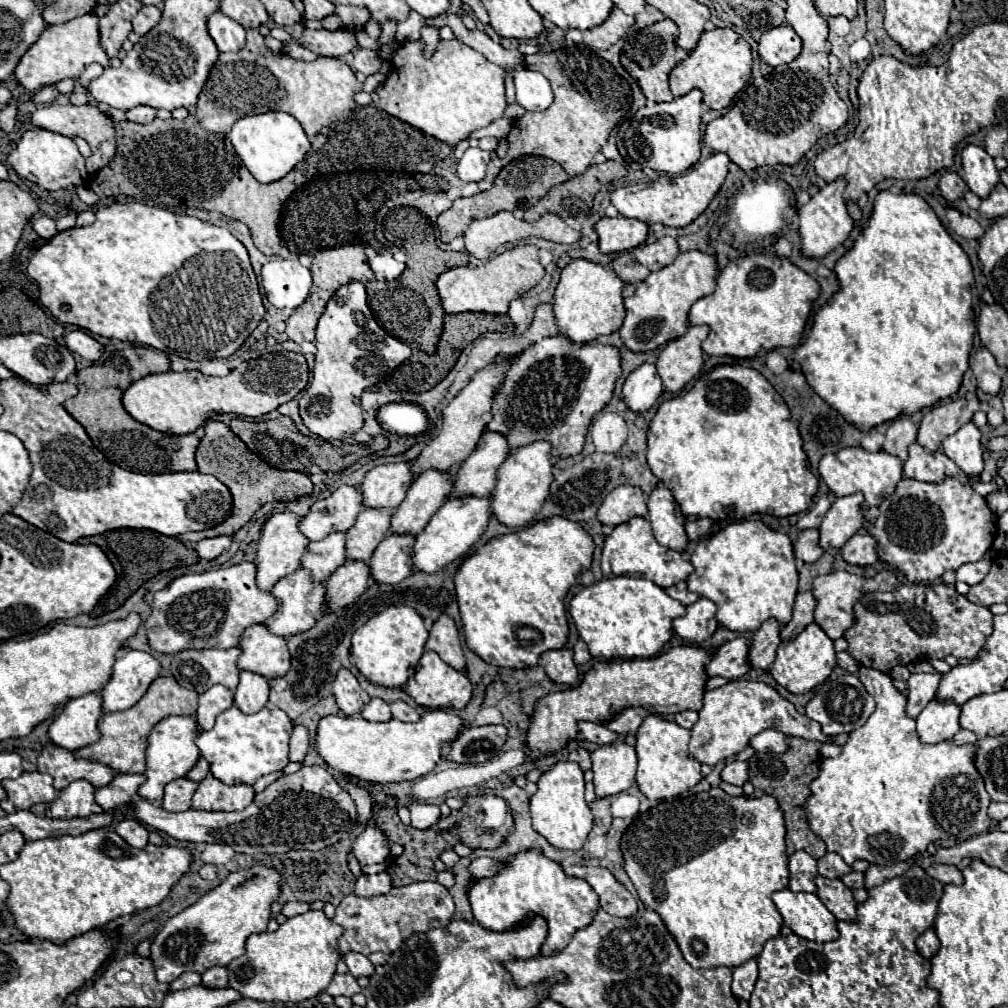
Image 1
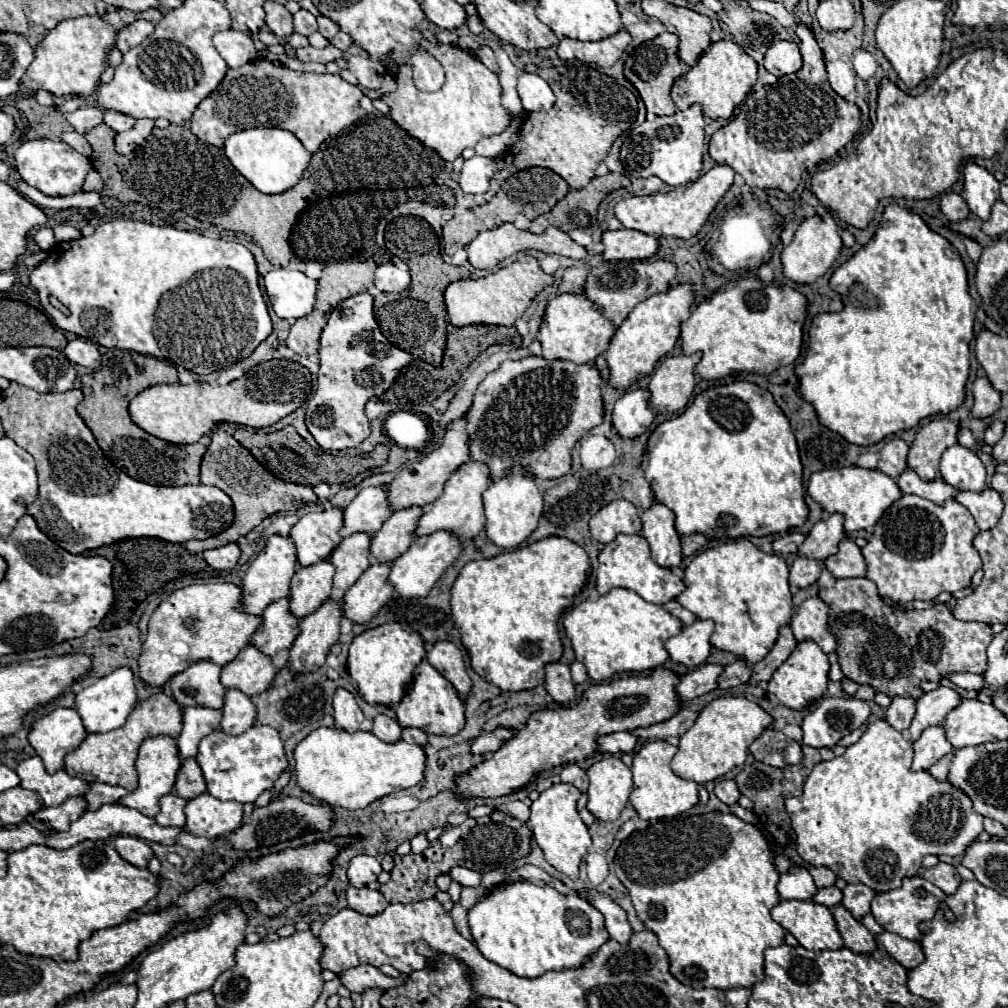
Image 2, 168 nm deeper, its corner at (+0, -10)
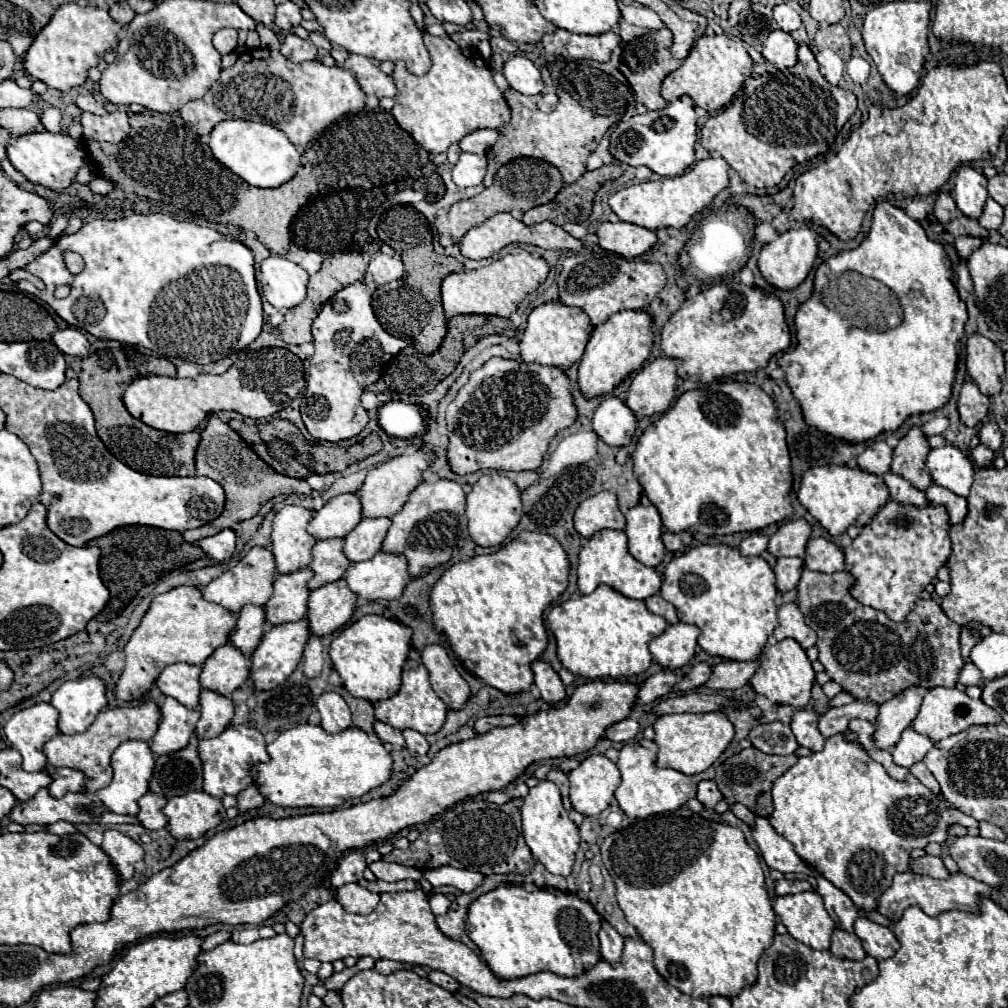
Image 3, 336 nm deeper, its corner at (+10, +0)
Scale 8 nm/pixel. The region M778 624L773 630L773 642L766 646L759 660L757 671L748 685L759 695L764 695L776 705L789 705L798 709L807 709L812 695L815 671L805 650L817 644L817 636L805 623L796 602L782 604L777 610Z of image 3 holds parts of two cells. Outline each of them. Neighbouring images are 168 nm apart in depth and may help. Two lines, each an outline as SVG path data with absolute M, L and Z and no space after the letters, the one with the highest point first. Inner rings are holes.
M796 602L779 606L777 622L778 624L772 633L773 641L789 638L795 640L796 644L804 650L817 644L817 636L805 623L804 616L799 612Z
M795 640L769 642L759 660L757 671L749 680L748 685L759 695L764 695L776 705L789 705L798 709L807 709L812 695L815 671L806 652L796 644Z

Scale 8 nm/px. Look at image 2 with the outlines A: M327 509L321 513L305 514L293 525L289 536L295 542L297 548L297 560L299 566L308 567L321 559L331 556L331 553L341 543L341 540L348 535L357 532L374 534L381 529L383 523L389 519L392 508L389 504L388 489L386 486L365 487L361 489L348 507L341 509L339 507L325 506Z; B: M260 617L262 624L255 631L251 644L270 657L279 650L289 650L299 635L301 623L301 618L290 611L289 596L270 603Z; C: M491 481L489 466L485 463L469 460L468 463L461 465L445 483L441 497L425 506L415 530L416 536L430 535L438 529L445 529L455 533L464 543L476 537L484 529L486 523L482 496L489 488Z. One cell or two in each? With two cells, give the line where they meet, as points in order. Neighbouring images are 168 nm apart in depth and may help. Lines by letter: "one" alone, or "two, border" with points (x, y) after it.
A: two, border (343, 509), (342, 526), (339, 531), (343, 538)
B: one
C: one

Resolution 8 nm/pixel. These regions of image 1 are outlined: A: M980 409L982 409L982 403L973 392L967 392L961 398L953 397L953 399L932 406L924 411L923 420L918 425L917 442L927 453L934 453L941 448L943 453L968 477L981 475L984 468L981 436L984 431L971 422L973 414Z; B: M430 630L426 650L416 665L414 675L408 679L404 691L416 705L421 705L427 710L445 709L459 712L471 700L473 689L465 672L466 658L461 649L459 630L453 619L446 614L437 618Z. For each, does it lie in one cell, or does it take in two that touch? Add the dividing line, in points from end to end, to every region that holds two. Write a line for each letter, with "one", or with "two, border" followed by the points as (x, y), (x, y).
A: two, border (970, 422), (963, 424), (949, 434), (941, 442), (941, 447)
B: two, border (426, 649), (432, 650), (444, 662), (464, 672)

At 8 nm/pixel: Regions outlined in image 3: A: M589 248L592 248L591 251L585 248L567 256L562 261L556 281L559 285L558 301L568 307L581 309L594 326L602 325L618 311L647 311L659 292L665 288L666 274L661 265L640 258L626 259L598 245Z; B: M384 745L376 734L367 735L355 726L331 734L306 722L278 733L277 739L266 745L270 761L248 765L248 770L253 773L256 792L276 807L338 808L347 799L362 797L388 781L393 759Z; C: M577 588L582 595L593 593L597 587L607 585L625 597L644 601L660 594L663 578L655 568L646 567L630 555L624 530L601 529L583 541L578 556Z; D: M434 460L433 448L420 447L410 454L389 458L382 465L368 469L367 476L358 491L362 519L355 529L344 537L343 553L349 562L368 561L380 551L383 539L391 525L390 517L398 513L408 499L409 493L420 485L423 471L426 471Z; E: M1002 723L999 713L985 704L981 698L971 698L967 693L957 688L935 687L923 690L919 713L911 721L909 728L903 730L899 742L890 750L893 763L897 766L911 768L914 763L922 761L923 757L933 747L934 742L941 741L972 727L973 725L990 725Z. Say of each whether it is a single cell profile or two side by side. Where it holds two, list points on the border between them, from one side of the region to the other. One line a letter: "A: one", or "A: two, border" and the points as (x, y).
A: one
B: one
C: one
D: two, border (362, 518), (376, 516), (386, 516), (389, 518)
E: two, border (909, 728), (913, 728), (934, 741)

